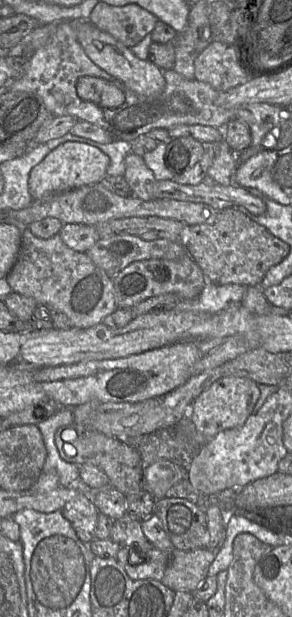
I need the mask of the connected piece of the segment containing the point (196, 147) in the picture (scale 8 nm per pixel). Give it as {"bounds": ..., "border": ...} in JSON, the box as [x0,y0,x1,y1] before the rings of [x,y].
{"bounds":[164,137,206,176],"border":[[[193,137],[173,138],[166,145],[164,163],[174,176],[193,168],[203,157],[206,145]]]}

